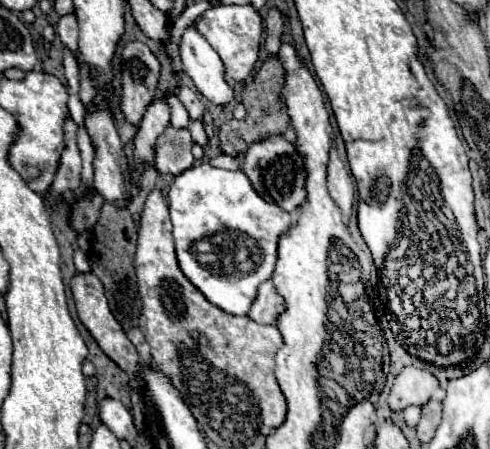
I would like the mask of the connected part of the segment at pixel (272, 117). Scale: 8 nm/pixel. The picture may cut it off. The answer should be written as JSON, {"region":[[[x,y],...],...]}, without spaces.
{"region":[[[267,58],[261,66],[261,70],[249,80],[245,82],[245,88],[241,92],[241,102],[247,108],[247,116],[243,120],[229,120],[221,126],[219,130],[219,148],[223,154],[227,156],[241,156],[245,154],[245,148],[249,144],[261,142],[265,138],[271,138],[273,134],[285,134],[287,132],[287,116],[281,110],[281,102],[279,102],[279,90],[281,90],[281,80],[283,80],[283,68],[279,64],[279,60]]]}

